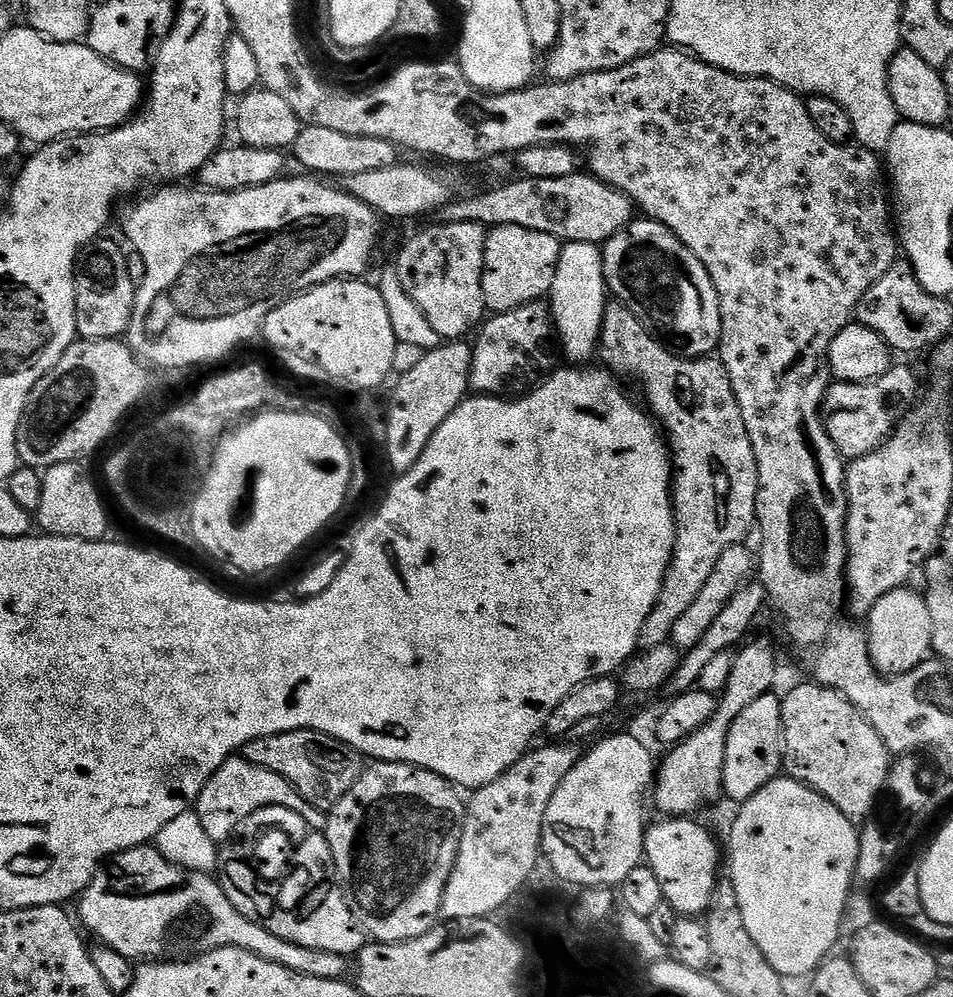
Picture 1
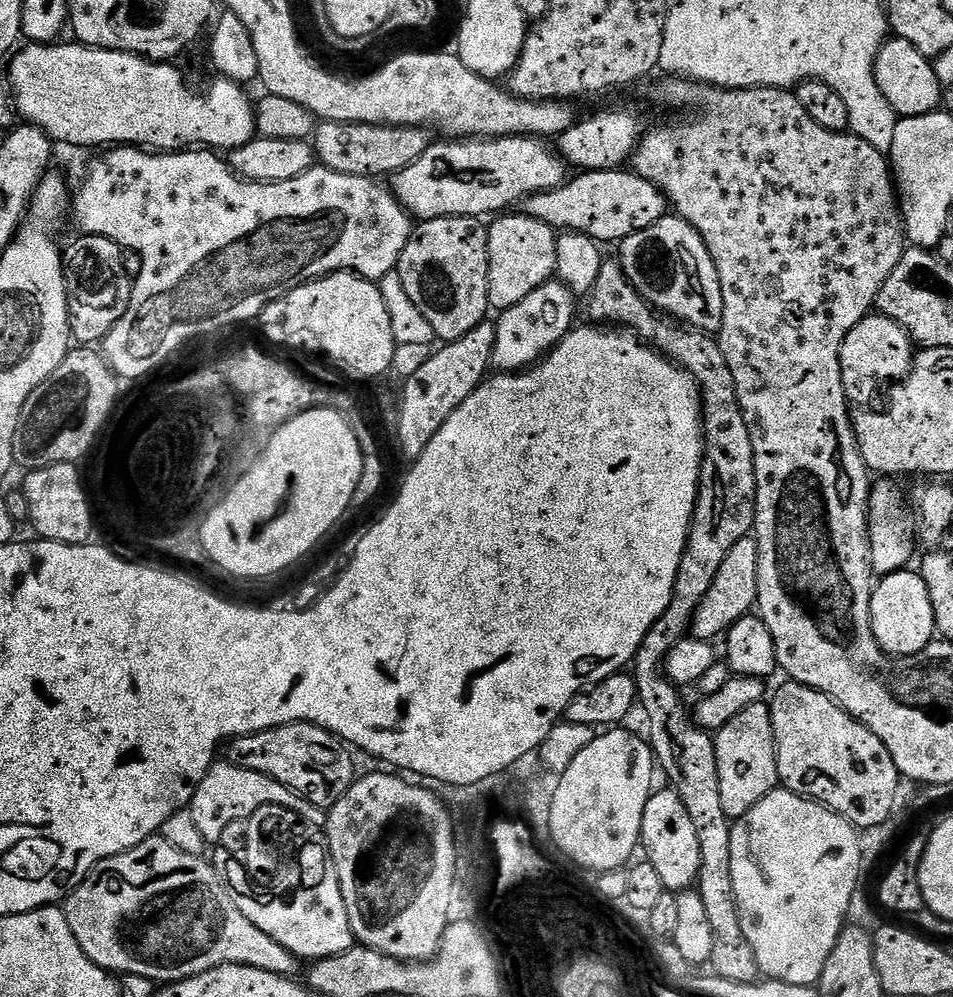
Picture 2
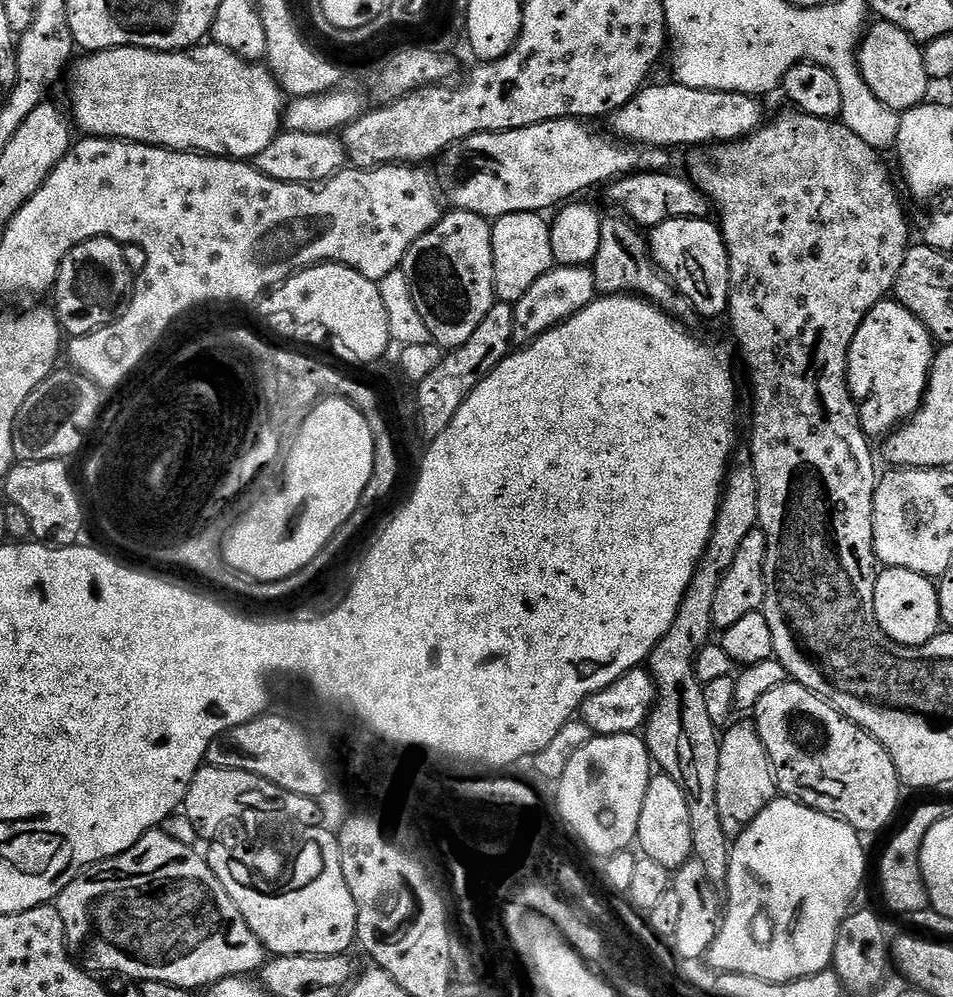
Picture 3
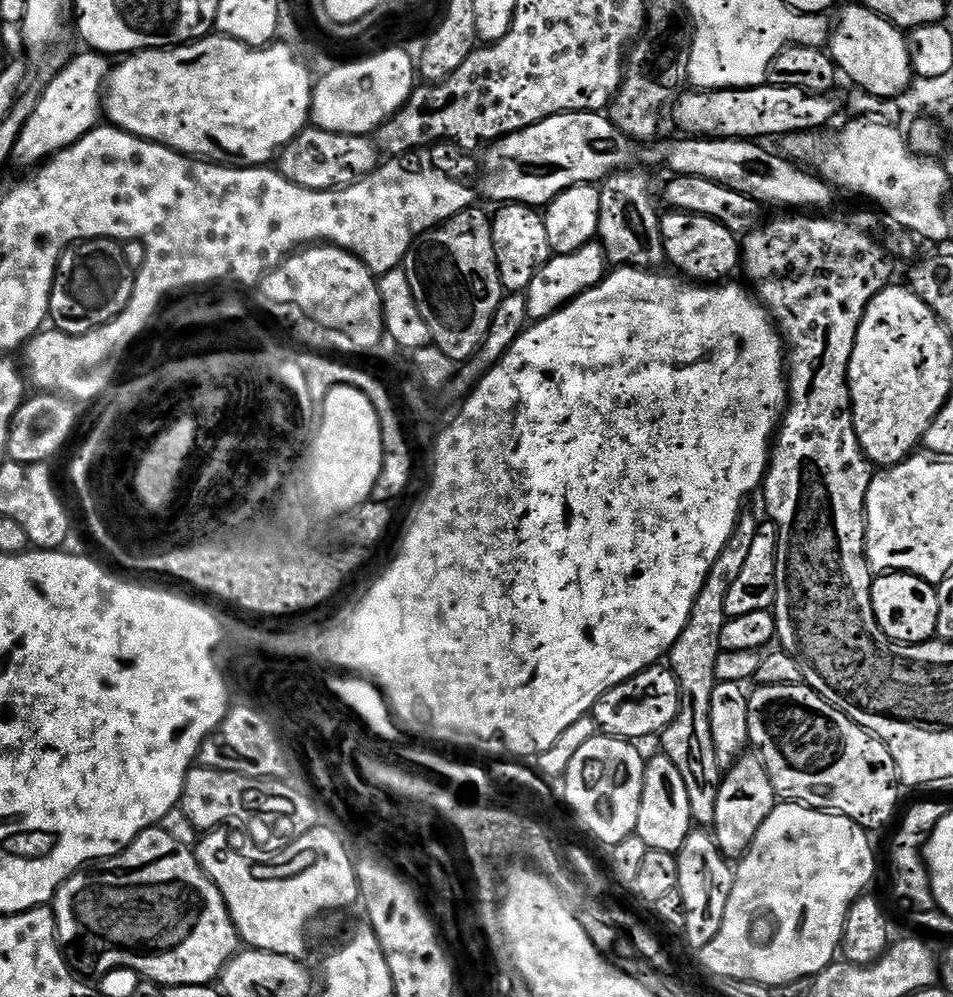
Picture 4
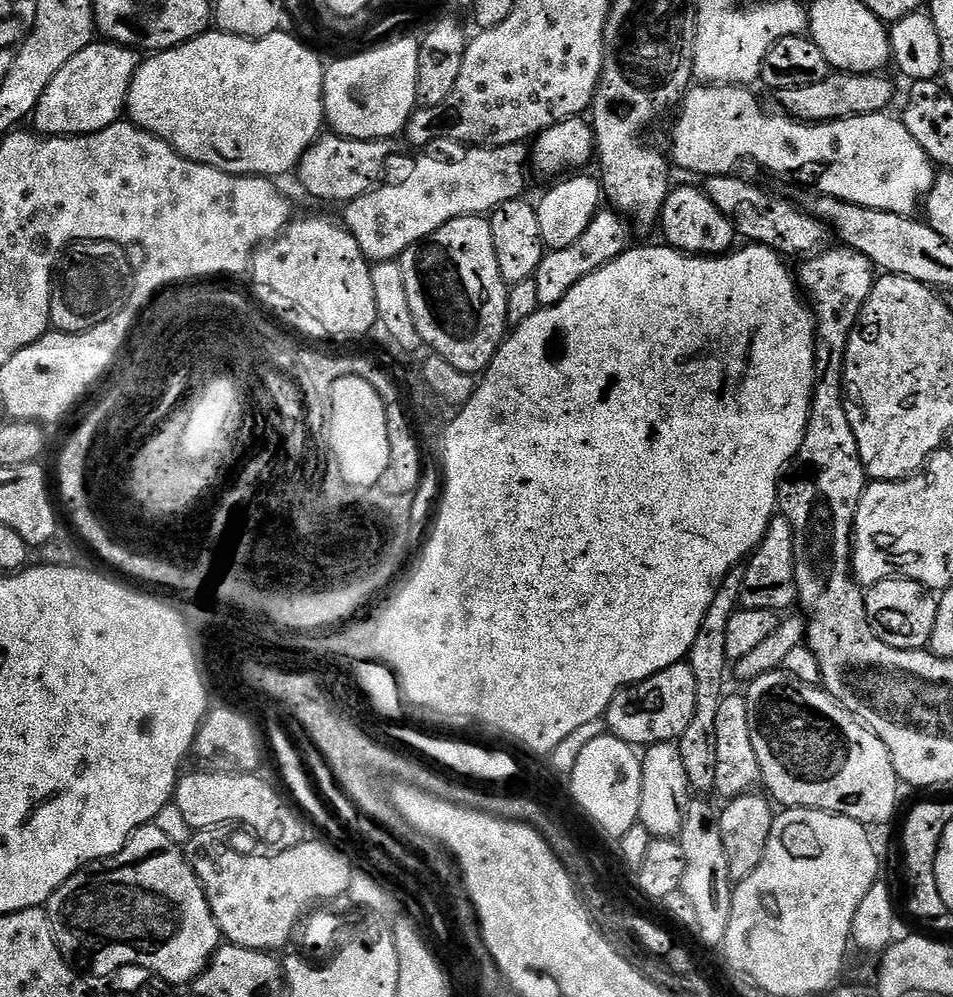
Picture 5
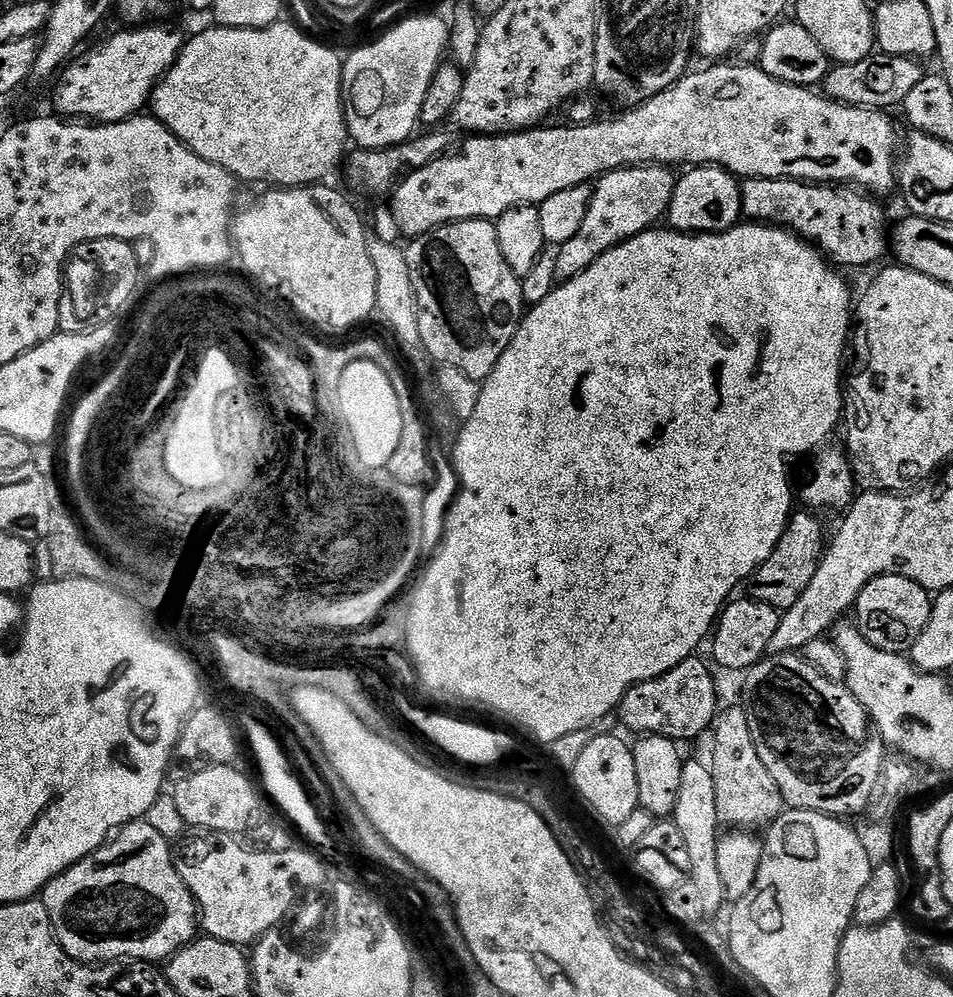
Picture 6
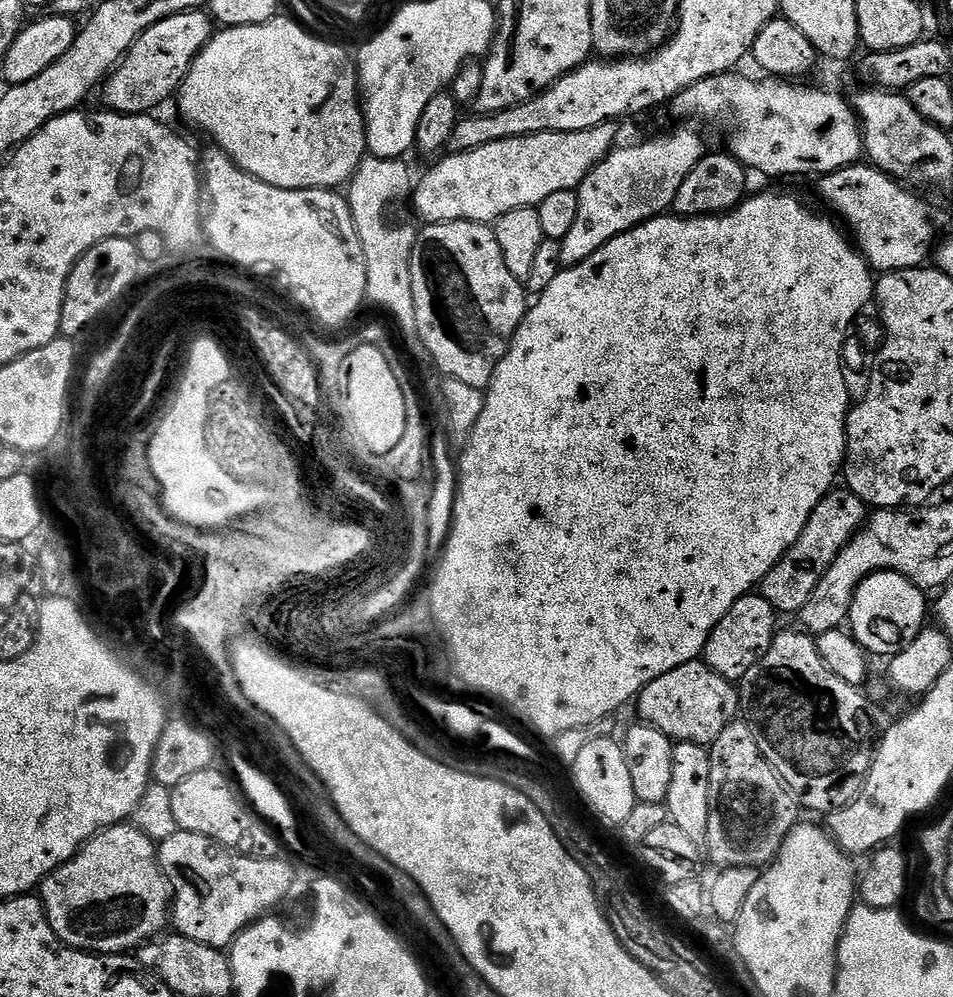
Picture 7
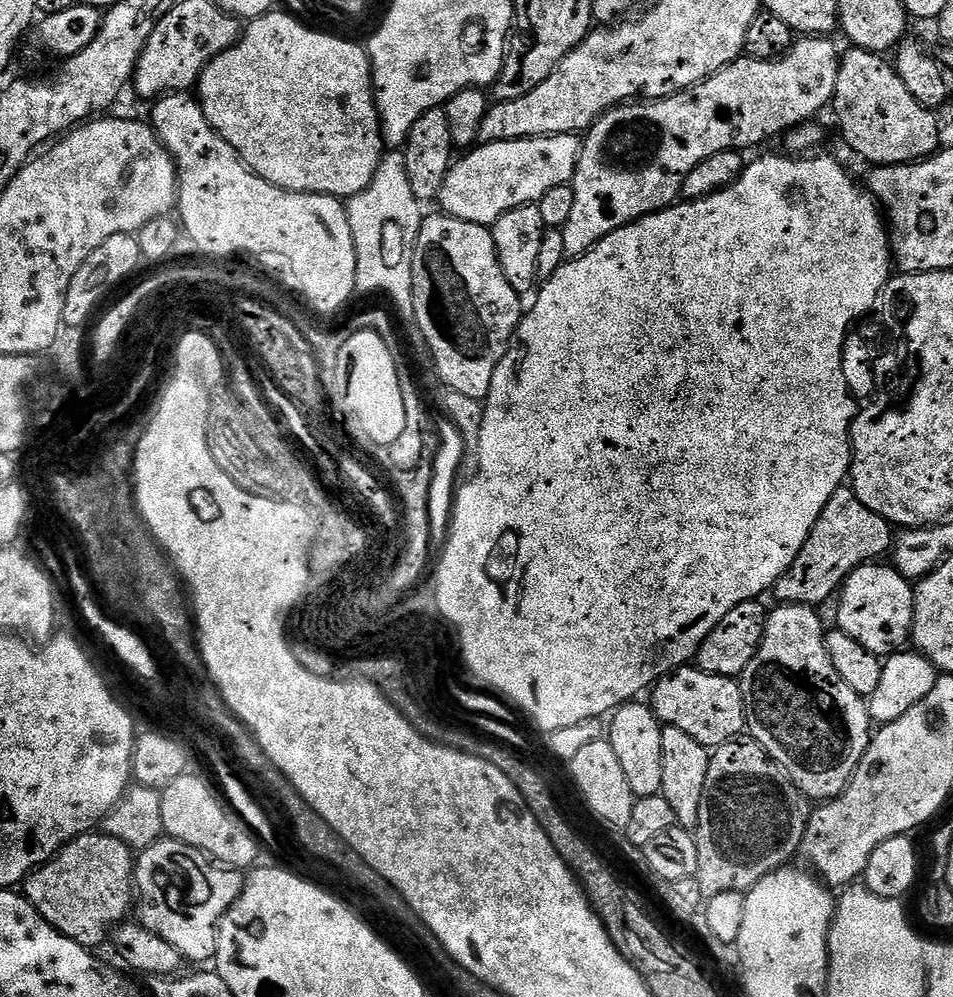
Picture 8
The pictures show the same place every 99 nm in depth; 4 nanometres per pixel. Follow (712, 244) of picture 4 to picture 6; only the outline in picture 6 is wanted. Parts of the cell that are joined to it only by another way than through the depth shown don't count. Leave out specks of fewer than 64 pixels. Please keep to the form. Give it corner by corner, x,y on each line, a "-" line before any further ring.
701,164
687,169
685,176
676,181
674,198
668,207
667,223
677,232
695,234
698,232
725,232
741,223
744,216
744,190
738,177
717,164

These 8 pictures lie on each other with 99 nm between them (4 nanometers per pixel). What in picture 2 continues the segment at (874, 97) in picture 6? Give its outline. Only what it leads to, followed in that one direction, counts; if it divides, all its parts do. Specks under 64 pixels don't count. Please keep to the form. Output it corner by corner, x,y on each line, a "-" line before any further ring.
614,108
610,112
596,112
585,120
577,119
558,137
558,151
569,169
580,172
623,169
632,159
632,154
640,145
646,126
636,112
628,108

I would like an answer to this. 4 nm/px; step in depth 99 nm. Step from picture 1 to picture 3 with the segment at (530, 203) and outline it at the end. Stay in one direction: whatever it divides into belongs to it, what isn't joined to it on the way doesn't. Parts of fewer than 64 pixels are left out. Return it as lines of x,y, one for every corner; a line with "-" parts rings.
672,170
662,172
634,172
631,176
621,176
619,180
613,180
607,185
608,200
612,204
617,204
617,209
622,210
633,224
644,230
657,228
662,222
671,220
703,220
709,215
710,201
696,189
691,179
675,176

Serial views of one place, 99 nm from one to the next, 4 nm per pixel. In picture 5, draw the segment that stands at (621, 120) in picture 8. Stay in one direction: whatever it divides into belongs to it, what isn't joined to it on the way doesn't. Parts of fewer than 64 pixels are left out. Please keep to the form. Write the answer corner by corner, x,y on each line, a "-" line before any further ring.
615,210
604,211
597,211
590,226
586,226
586,234
582,234
578,242
573,242
571,246
566,246
562,250
545,251
534,277
542,306
562,302
562,298
566,298
566,294
570,294
570,290
578,286
582,278
586,278
594,270
598,270
604,264
609,264
611,260
628,251
630,247
628,239
631,238
633,232
629,221

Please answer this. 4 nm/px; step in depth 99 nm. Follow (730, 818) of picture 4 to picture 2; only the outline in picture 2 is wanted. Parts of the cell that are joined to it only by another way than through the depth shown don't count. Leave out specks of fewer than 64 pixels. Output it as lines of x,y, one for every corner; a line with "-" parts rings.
767,703
749,706
731,722
726,722
726,726
715,733
714,739
722,810
726,810
730,818
739,818
758,806
766,794
777,791
780,784
771,707

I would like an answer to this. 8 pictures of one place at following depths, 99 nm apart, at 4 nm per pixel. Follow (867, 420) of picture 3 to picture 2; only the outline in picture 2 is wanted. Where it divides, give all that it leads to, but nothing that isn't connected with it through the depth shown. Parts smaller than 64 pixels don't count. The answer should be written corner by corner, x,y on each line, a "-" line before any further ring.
869,314
865,320
858,322
858,326
854,326
854,330
850,330
850,334
846,334
846,342
842,342
842,386
849,401
856,403
857,400
860,406
867,405
864,403
875,398
880,384
891,385
903,380
912,371
913,355
913,342
898,322
879,314

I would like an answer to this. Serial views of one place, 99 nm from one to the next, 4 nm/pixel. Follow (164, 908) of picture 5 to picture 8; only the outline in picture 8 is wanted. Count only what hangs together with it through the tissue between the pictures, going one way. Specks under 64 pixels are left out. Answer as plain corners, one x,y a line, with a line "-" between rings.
100,830
84,833
65,844
43,868
37,868
22,885
23,895
66,938
78,942
89,950
99,949
99,944
111,937
118,924
129,919
128,911
134,908
134,852
118,838

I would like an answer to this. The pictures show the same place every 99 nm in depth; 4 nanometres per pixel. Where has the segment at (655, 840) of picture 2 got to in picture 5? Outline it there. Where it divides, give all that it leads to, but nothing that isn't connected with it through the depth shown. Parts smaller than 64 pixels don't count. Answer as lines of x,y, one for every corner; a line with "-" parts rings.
679,743
649,744
643,749
642,759
642,802
638,806
639,823
649,831
652,838
679,837
684,821
684,812
688,808
690,789
686,778
686,765
682,762

